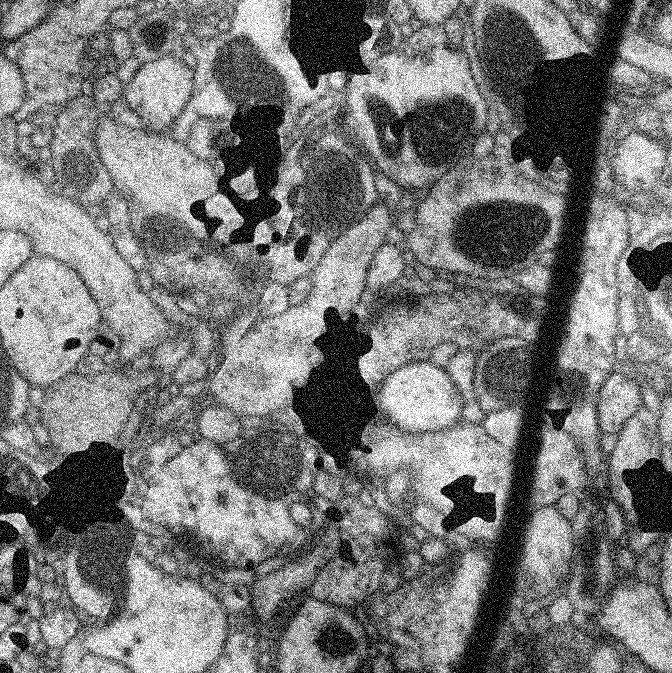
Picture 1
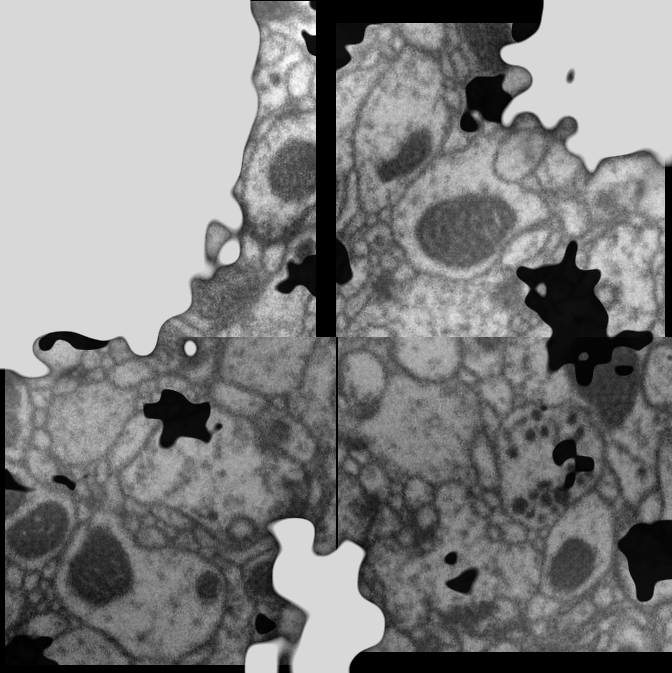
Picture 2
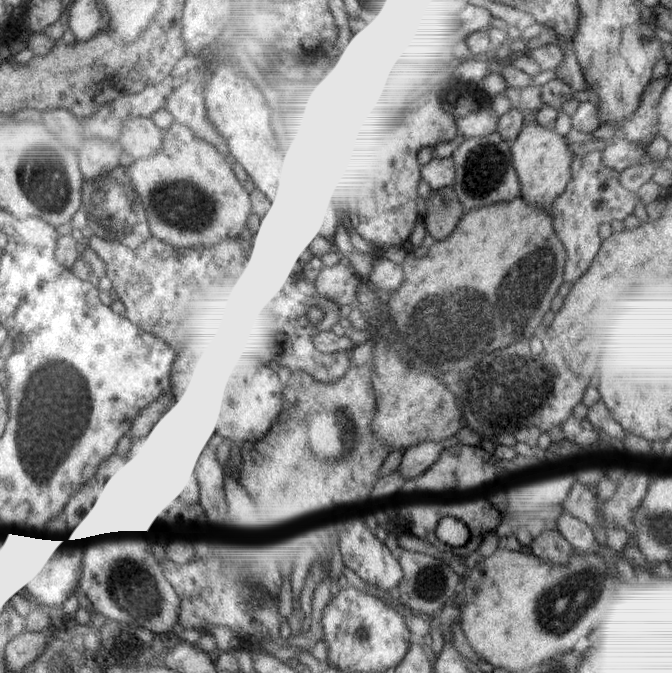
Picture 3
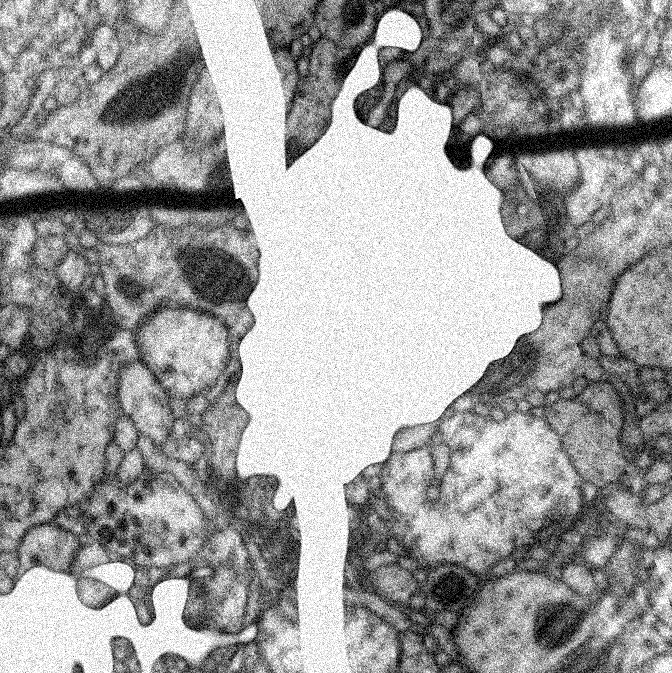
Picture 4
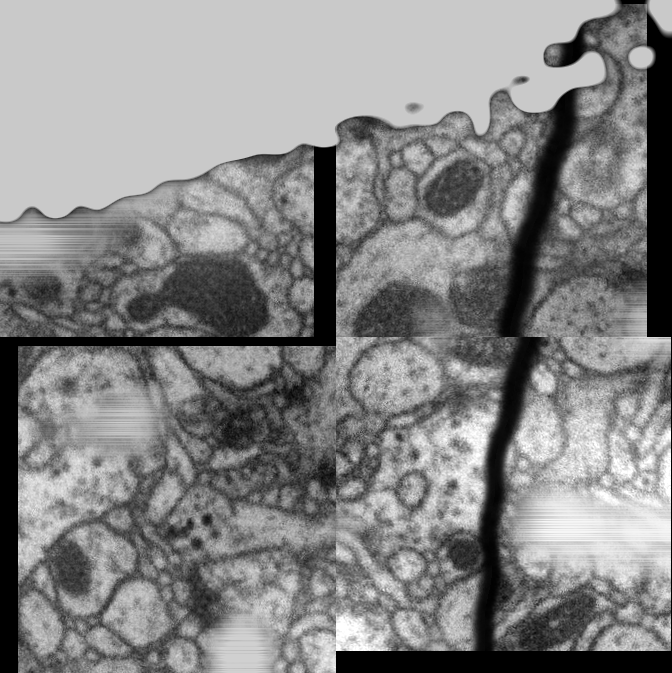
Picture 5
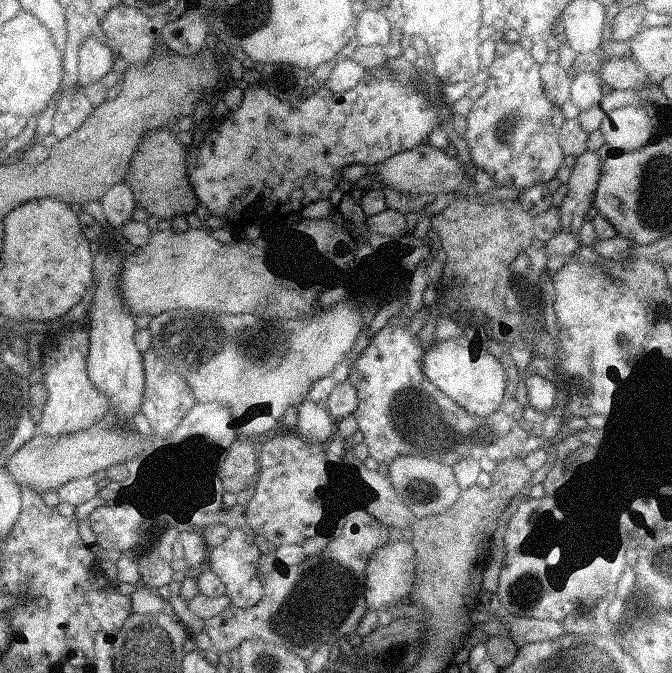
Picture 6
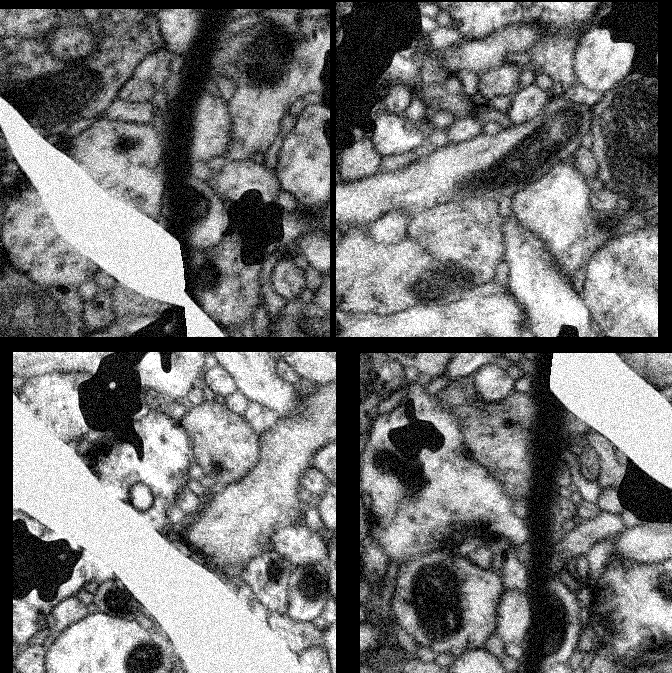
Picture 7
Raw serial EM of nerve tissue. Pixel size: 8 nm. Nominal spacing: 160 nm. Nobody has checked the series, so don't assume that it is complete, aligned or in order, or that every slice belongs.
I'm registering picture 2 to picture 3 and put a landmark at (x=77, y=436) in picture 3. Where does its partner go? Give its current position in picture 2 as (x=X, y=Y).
(x=572, y=402)

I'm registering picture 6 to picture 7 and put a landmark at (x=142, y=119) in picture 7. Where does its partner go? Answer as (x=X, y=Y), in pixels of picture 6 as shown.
(x=499, y=615)

